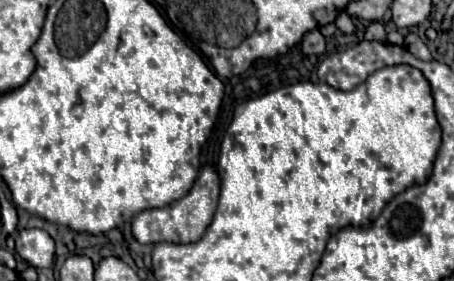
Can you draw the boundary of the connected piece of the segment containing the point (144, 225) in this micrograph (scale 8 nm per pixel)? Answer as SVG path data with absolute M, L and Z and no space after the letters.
M203 166L199 172L191 192L163 208L153 208L153 210L143 210L135 216L133 220L133 236L141 244L157 244L157 242L175 242L175 244L187 244L187 242L197 242L207 226L213 220L213 214L219 204L219 188L221 180L219 174L211 166Z

